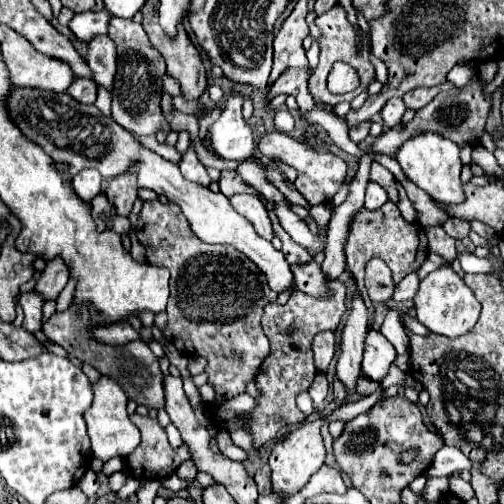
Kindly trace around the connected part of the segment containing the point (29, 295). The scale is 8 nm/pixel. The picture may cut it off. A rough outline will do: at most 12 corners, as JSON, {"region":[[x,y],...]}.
{"region":[[38,292],[20,294],[22,326],[34,334],[42,328],[44,300]]}

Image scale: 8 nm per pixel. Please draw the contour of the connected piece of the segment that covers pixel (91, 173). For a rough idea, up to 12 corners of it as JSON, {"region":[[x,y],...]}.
{"region":[[82,170],[72,186],[82,200],[100,192],[102,176],[96,170]]}

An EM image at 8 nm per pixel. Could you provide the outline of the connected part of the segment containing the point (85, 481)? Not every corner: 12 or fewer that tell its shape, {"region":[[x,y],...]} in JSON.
{"region":[[88,468],[78,488],[88,496],[96,498],[98,480]]}

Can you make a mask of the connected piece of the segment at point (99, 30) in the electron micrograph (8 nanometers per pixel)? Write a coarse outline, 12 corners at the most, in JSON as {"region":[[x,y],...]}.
{"region":[[80,12],[70,30],[84,42],[108,32],[112,14]]}

